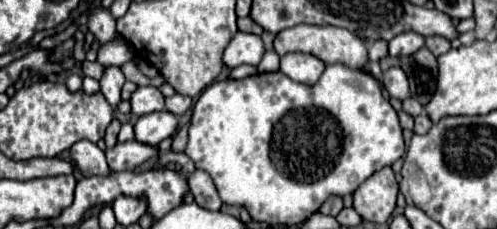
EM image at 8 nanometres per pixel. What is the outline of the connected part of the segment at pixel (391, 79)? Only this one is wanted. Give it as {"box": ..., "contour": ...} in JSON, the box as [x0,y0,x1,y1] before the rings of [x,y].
{"box":[383,67,409,99],"contour":[[[391,67],[389,71],[383,73],[383,85],[387,89],[387,93],[391,97],[397,99],[407,99],[409,97],[409,83],[407,83],[407,75],[403,73],[403,69],[399,67]]]}

